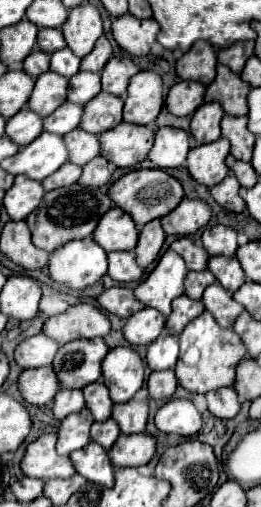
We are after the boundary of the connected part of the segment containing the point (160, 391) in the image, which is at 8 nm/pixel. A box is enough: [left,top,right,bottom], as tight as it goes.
[147,370,177,398]

